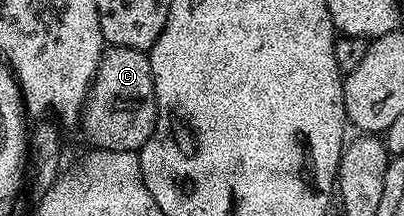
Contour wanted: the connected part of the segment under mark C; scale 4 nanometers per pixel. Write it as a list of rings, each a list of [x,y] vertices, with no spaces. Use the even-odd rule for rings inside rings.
[[[109,46],[100,59],[88,99],[84,102],[84,135],[101,151],[135,151],[146,145],[156,128],[154,77],[147,54]]]

